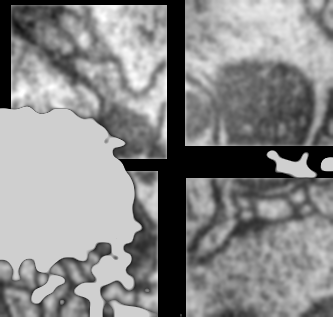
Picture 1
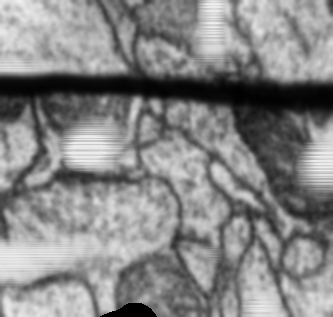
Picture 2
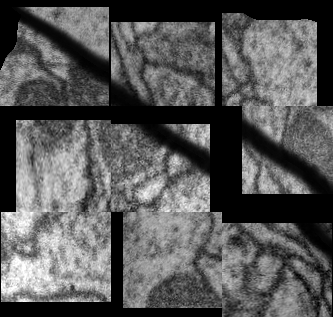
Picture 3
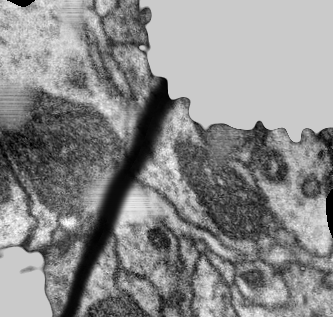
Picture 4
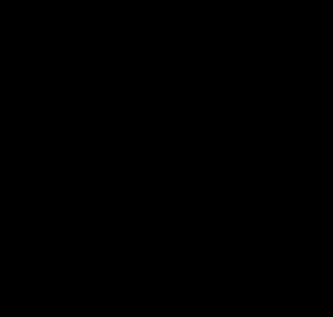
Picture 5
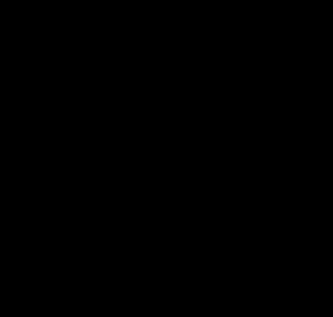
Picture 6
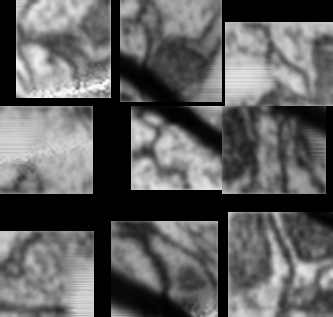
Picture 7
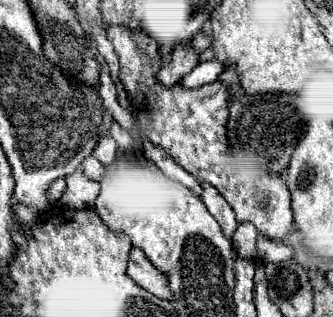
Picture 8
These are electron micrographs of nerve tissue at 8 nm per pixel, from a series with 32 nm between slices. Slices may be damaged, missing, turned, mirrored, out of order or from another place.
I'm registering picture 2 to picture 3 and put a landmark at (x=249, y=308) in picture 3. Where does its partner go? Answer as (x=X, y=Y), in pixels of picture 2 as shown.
(x=227, y=270)

